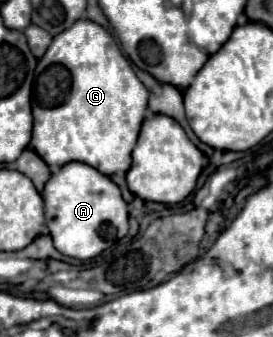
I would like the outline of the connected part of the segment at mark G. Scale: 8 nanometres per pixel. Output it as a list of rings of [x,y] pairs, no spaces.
[[[80,19],[76,21],[76,25],[72,25],[72,29],[58,33],[46,55],[38,61],[32,93],[34,133],[30,147],[40,155],[40,159],[50,167],[50,171],[58,171],[70,161],[86,163],[98,169],[102,175],[128,171],[132,165],[130,155],[136,145],[146,107],[148,89],[144,89],[144,85],[136,77],[128,59],[118,49],[114,37],[94,21]]]

